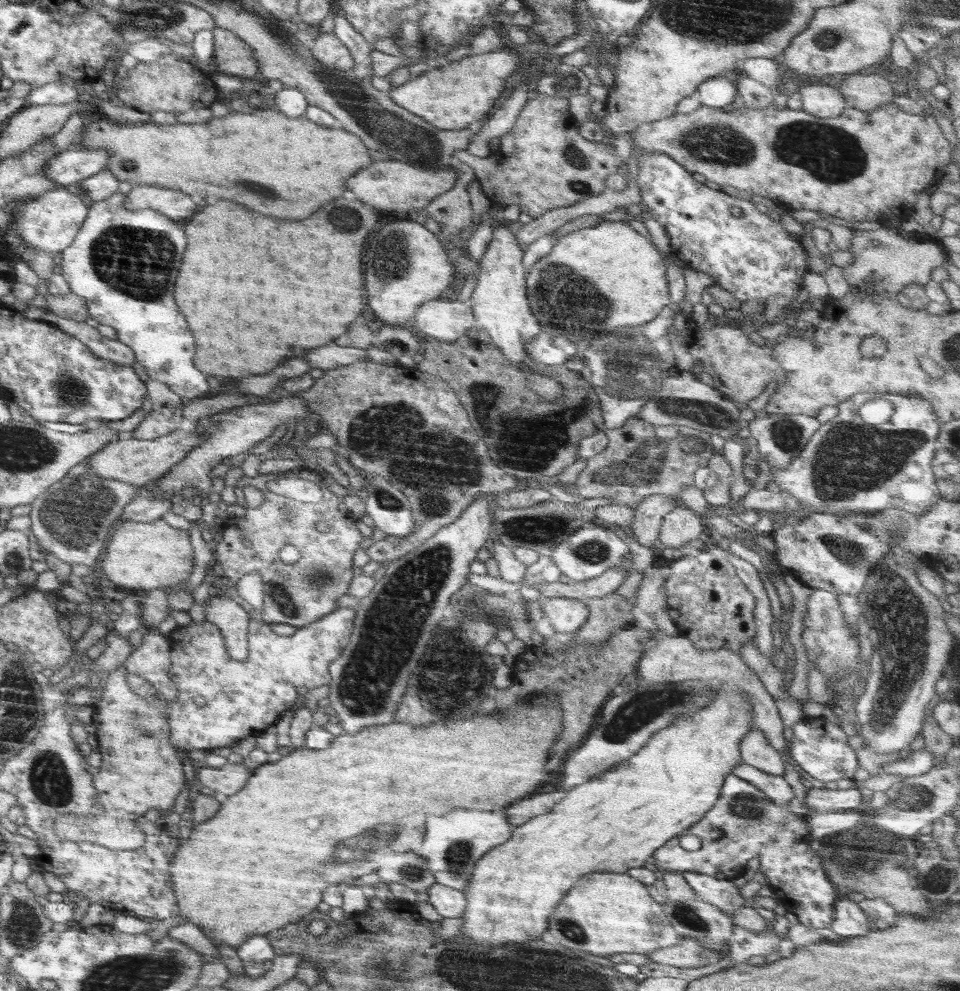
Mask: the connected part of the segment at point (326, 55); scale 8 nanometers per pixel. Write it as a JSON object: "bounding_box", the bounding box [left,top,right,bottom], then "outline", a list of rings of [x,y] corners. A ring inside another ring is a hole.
{"bounding_box":[310,33,354,70],"outline":[[[333,33],[320,34],[310,50],[318,62],[339,70],[350,70],[354,66],[354,59],[350,51]]]}

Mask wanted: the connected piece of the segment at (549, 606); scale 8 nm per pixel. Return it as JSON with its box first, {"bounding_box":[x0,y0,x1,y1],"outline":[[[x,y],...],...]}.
{"bounding_box":[539,598,589,638],"outline":[[[539,598],[539,603],[545,614],[544,618],[549,618],[558,638],[577,632],[589,617],[589,609],[580,599]]]}

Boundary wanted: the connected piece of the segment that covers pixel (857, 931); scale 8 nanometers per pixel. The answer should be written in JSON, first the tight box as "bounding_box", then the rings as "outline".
{"bounding_box":[829,894,871,937],"outline":[[[842,894],[841,897],[835,901],[835,917],[834,917],[834,921],[832,924],[830,924],[829,928],[834,931],[834,933],[836,933],[838,936],[844,937],[844,936],[864,936],[864,934],[869,934],[871,932],[870,928],[868,927],[868,919],[867,918],[867,914],[864,913],[864,911],[862,911],[862,909],[860,909],[859,905],[857,902],[850,900],[850,898],[847,897],[843,897],[843,895],[847,895],[847,894]]]}

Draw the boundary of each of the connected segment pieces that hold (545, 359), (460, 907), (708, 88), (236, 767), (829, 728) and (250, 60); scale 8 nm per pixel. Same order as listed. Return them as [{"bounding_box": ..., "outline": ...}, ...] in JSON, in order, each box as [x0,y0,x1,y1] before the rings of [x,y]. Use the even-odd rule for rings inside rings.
[{"bounding_box":[525,331,576,366],"outline":[[[541,331],[538,336],[532,337],[525,344],[525,352],[537,363],[554,366],[554,364],[565,364],[576,355],[576,346],[562,336],[550,337],[548,333]]]},{"bounding_box":[426,883,466,918],"outline":[[[434,883],[426,890],[432,906],[444,918],[461,918],[466,910],[466,897],[463,891]]]},{"bounding_box":[696,74,737,109],"outline":[[[719,74],[702,82],[696,92],[701,104],[714,109],[722,109],[726,104],[732,104],[737,92],[735,75]]]},{"bounding_box":[198,763,252,797],"outline":[[[226,763],[222,767],[206,767],[198,772],[202,786],[211,788],[219,797],[236,794],[250,778],[252,770],[244,763]]]},{"bounding_box":[789,717,859,783],"outline":[[[810,717],[797,722],[792,729],[794,737],[789,748],[790,756],[808,776],[824,783],[855,777],[859,764],[856,749],[848,745],[846,732],[839,724],[824,717]]]},{"bounding_box":[211,26,259,80],"outline":[[[216,26],[211,31],[214,41],[213,62],[217,72],[234,75],[243,80],[254,79],[254,75],[259,71],[254,50],[234,32]]]}]

